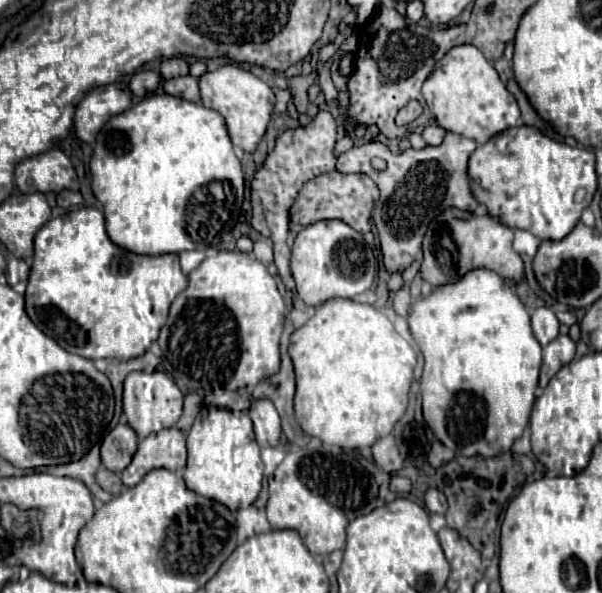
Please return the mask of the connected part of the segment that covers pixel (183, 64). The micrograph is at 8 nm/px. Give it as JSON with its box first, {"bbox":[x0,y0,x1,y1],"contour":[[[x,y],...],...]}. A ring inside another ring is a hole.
{"bbox":[159,59,189,79],"contour":[[[165,59],[159,67],[161,71],[161,77],[163,79],[173,79],[173,77],[179,77],[179,75],[187,75],[189,73],[189,63],[185,59]]]}

